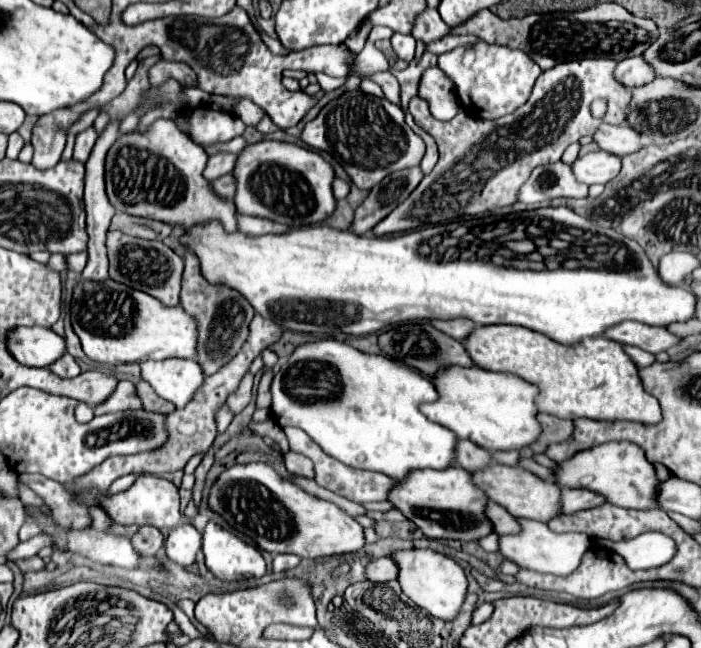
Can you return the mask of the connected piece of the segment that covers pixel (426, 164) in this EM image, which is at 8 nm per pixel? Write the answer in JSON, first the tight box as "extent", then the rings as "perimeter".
{"extent":[405,114,437,174],"perimeter":[[[405,114],[405,122],[411,126],[411,130],[415,132],[415,134],[419,134],[421,138],[423,138],[423,142],[425,142],[425,146],[427,146],[427,152],[425,152],[425,156],[423,156],[423,160],[421,160],[421,170],[423,170],[423,174],[429,174],[431,170],[433,170],[433,166],[435,166],[435,162],[437,162],[437,144],[435,144],[435,140],[431,138],[431,136],[427,136],[427,132],[423,132],[415,122],[413,122],[413,116],[411,114]]]}

